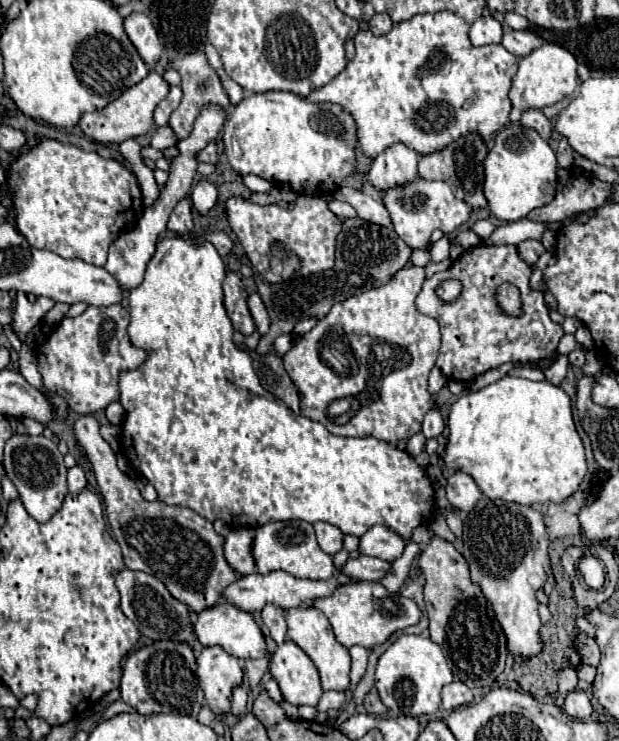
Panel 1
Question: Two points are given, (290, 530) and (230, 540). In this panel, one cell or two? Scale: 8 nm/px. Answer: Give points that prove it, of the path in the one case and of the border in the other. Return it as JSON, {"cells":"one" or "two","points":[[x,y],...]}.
{"cells":"two","points":[[254,528],[252,556],[255,562],[256,572]]}

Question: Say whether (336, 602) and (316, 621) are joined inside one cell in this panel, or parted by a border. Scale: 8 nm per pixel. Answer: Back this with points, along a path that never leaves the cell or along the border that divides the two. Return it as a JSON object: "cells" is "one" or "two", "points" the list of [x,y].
{"cells":"two","points":[[311,605],[327,616],[337,641],[343,647],[348,648]]}

